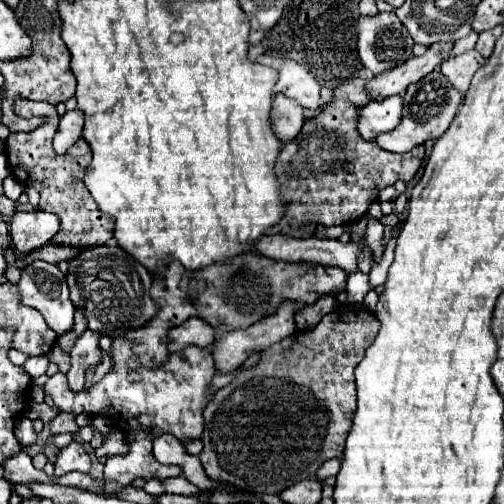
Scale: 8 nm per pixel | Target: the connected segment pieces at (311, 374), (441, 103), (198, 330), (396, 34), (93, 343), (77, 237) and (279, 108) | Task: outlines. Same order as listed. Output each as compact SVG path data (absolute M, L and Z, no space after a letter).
M352 306L354 314L352 316L322 316L322 320L312 328L312 330L302 330L302 332L296 332L288 338L284 338L282 342L274 344L272 348L264 350L262 352L262 358L260 362L246 370L246 372L238 372L238 376L224 388L220 388L216 394L214 394L214 400L206 406L204 410L204 434L202 434L202 444L204 444L204 450L200 452L200 460L202 460L202 466L206 470L206 474L212 478L212 480L224 480L224 482L230 482L242 490L252 490L254 494L280 494L282 490L286 490L290 484L296 484L300 480L308 480L308 478L316 478L316 470L330 458L336 458L336 456L342 456L344 452L344 442L346 442L346 436L350 432L350 426L352 426L352 416L356 412L356 384L354 384L354 368L356 364L362 360L366 348L372 344L372 340L376 338L378 334L378 318L366 310L364 306Z
M440 70L430 72L420 82L408 86L404 94L404 116L402 116L400 128L394 128L392 132L384 132L376 136L378 146L390 152L410 152L414 146L424 144L426 140L440 138L448 130L450 122L454 120L462 100L464 100L462 94L452 86L452 82Z
M188 318L180 326L174 326L168 330L168 350L176 352L180 348L186 348L188 344L196 346L210 346L214 342L214 330L210 324L206 324L200 318Z
M378 12L376 16L360 16L356 32L358 32L358 56L360 56L360 62L372 74L388 72L388 70L396 68L398 62L404 64L412 56L414 40L408 36L408 30L398 20L398 16L394 16L394 12Z
M86 330L74 344L72 352L70 352L70 358L72 358L72 368L70 372L66 374L68 376L68 382L72 386L74 392L78 392L82 386L84 386L84 370L96 362L102 360L102 354L100 354L100 346L98 346L98 338L100 334L98 332L90 332Z
M48 104L48 120L32 130L32 132L12 132L6 140L6 156L10 170L14 172L14 178L20 180L26 186L32 186L40 192L40 208L54 212L60 218L60 230L50 240L58 246L70 246L70 248L88 248L96 244L104 244L112 238L110 230L110 218L100 212L96 202L92 200L88 188L84 186L82 178L86 172L86 166L92 160L92 150L84 138L80 138L66 154L56 154L52 150L52 112L56 112L54 106Z
M278 94L274 98L274 110L272 110L272 126L278 138L282 142L294 140L302 124L304 124L304 108L296 100Z

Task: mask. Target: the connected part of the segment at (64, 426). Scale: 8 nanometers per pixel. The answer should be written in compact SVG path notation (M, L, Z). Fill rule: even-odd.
M60 412L48 426L52 430L52 434L60 434L60 432L70 432L70 434L76 434L78 426L74 420L74 414L66 414L66 412Z

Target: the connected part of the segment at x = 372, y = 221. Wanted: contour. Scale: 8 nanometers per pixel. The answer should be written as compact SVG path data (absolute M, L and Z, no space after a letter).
M368 216L368 226L366 226L366 244L380 244L380 236L384 232L384 226L380 220L374 216Z

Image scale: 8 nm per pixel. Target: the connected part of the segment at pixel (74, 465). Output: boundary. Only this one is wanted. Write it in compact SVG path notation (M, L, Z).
M72 442L72 444L68 444L66 448L60 450L54 466L56 466L54 474L62 476L62 474L68 474L68 472L74 472L74 470L88 472L92 462L90 462L90 456L84 450L84 446L78 444L78 442Z

